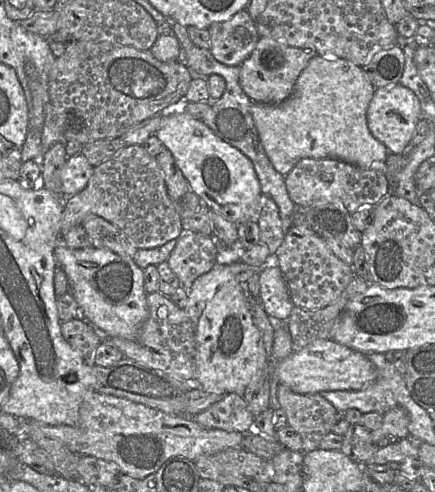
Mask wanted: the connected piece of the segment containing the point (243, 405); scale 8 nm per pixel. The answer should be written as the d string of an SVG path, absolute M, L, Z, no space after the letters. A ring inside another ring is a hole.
M229 393L193 419L205 428L247 433L254 422L254 415L242 396Z

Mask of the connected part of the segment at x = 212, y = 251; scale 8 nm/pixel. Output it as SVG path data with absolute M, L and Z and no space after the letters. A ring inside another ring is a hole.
M183 232L166 260L181 287L189 290L194 280L209 272L217 263L217 243L211 236Z

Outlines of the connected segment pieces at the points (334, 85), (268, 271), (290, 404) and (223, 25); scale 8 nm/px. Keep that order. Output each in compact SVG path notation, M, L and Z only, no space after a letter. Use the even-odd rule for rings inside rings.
M318 54L312 57L285 101L279 104L252 102L250 106L260 142L273 167L286 176L303 158L339 159L364 169L383 170L385 173L385 161L390 152L371 134L367 124L367 109L375 91L363 68L353 62Z
M268 266L259 273L259 278L259 302L269 319L286 321L294 306L280 268Z
M284 384L279 385L277 398L280 408L286 413L287 424L299 433L302 438L302 451L308 453L319 449L323 437L332 431L335 416L338 412L336 408L320 394L298 394Z
M247 9L238 11L227 21L212 24L208 28L208 31L211 37L209 51L217 61L228 66L241 66L251 55L260 39L256 22L248 13Z

